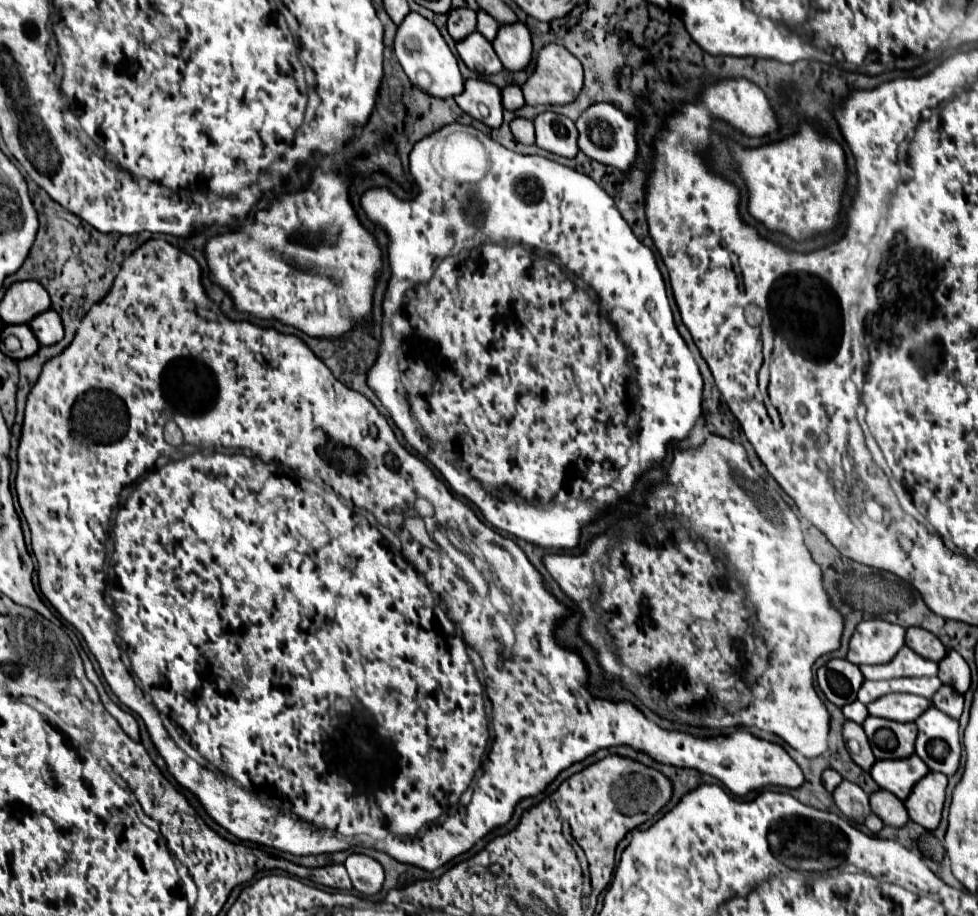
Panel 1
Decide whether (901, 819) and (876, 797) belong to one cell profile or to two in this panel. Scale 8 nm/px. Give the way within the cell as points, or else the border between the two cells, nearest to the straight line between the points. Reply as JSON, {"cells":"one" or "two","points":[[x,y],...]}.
{"cells":"one","points":[[896,813]]}

